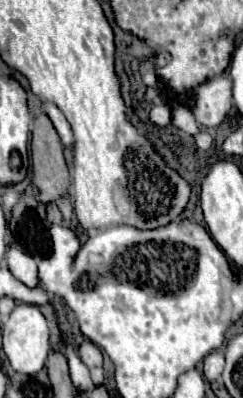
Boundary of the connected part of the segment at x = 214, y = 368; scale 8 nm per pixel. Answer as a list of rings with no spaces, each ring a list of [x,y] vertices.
[[[213,350],[211,354],[207,354],[207,358],[203,360],[203,376],[213,382],[221,376],[225,366],[225,358],[223,358],[223,350]]]

